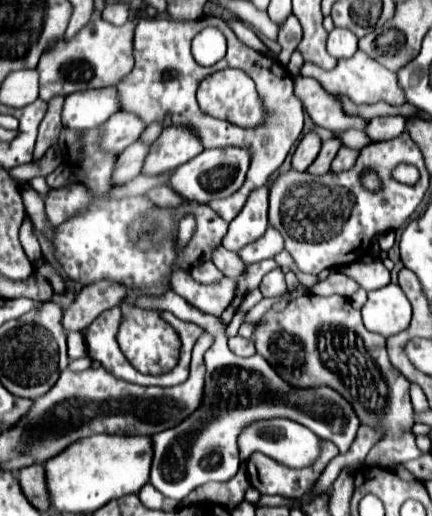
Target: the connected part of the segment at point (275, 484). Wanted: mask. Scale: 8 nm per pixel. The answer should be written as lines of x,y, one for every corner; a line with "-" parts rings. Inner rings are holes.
325,441
319,459
305,469
285,467
263,453
253,453
247,461
247,475
251,485
261,495
283,495
291,499
299,499
313,487
325,465
337,455
337,445
-
255,465
255,469
253,469

